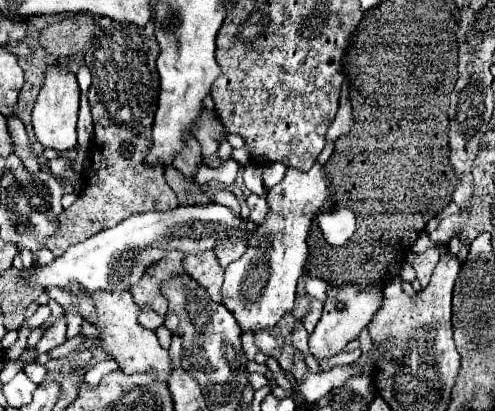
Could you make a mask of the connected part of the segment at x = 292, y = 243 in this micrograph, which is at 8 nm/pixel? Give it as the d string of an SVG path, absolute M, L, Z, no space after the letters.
M314 164L308 172L288 168L284 180L268 190L266 198L270 204L270 214L260 224L264 226L264 238L260 238L260 234L252 238L244 256L226 268L226 278L222 284L222 304L234 314L244 332L272 328L286 312L292 312L296 282L308 254L306 236L310 224L322 210L332 208L326 182L324 168Z

